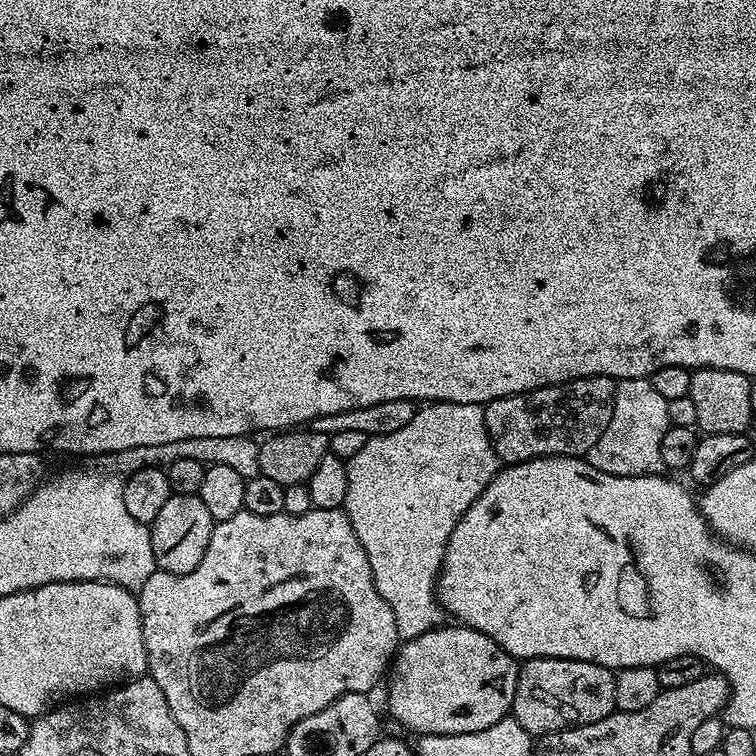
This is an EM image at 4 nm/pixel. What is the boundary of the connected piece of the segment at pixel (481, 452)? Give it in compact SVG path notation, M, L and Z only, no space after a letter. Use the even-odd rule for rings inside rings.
M445 400L429 403L427 406L421 407L414 419L406 426L402 426L402 430L398 430L394 434L370 436L366 446L362 446L362 450L358 450L358 454L354 454L354 458L347 461L347 465L348 489L343 509L348 513L350 526L354 526L354 534L358 534L358 542L362 542L362 550L366 550L366 558L370 558L374 586L378 590L378 594L382 594L382 598L394 614L394 622L400 631L401 641L412 640L415 636L426 634L431 628L435 628L441 623L442 609L436 594L436 582L440 575L440 564L444 561L444 551L450 542L450 534L454 530L454 526L458 526L458 522L466 514L466 510L470 510L470 506L478 498L478 494L482 494L482 490L486 490L488 483L496 477L498 471L498 457L488 437L484 409L479 404L455 404Z

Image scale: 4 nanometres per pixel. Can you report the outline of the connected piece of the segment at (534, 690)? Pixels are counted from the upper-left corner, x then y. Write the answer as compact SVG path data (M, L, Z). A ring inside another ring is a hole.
M534 658L520 664L518 686L514 690L511 719L522 726L533 738L563 728L577 728L580 724L598 722L616 711L614 682L616 672L581 660L562 658Z

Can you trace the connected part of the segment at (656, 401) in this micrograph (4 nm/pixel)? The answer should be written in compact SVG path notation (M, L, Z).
M651 379L622 380L616 385L614 414L602 438L586 453L586 459L598 470L615 476L659 476L665 471L662 462L662 438L670 427L669 401L654 390Z

